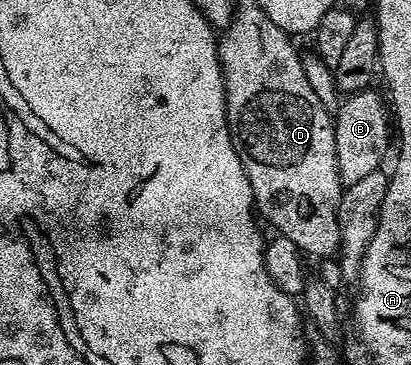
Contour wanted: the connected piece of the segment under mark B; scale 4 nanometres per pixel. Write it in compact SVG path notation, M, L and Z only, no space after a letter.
M370 87L362 88L360 92L350 93L342 101L339 112L333 116L337 166L339 178L344 185L358 182L360 178L365 178L365 174L380 171L382 164L379 163L387 152L387 139L390 136L392 139L393 136L392 129L389 127L388 107L385 105L384 97L382 95L379 97L375 91L374 87Z

